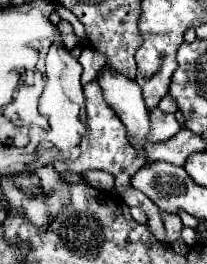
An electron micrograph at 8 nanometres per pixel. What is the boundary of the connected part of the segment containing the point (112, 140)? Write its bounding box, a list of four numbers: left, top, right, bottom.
[54,80,166,242]

